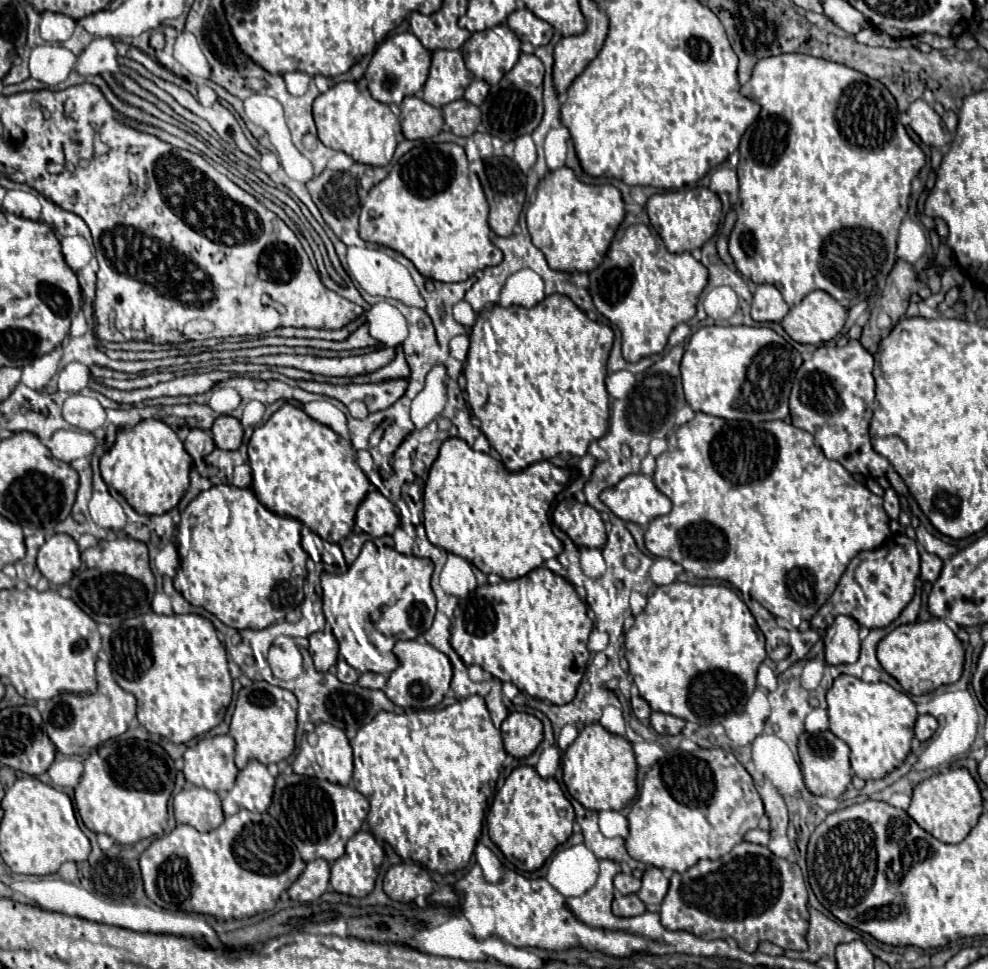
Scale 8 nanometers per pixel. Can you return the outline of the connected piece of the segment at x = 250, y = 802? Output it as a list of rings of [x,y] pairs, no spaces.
[[[250,761],[240,773],[234,787],[228,791],[226,799],[222,801],[224,813],[234,815],[240,809],[264,813],[272,803],[274,793],[274,777],[260,761]]]

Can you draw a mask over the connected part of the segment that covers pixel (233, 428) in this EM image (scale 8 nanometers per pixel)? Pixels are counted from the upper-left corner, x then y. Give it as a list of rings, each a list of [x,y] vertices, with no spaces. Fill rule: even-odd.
[[[228,415],[218,417],[216,423],[212,425],[212,435],[218,449],[234,451],[242,445],[242,425],[234,417],[228,417]]]

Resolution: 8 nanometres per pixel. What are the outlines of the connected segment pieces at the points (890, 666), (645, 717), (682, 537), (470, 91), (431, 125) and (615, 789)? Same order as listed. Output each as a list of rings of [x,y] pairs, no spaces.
[[[942,619],[898,625],[886,637],[880,639],[876,655],[882,669],[892,675],[904,691],[912,695],[930,693],[940,685],[956,683],[962,675],[964,665],[964,647]]]
[[[634,691],[634,695],[632,695],[632,711],[634,711],[634,715],[636,715],[644,725],[650,723],[650,713],[652,713],[652,709],[650,709],[648,701],[644,701],[636,691]]]
[[[696,413],[692,421],[680,425],[670,437],[668,437],[668,449],[660,457],[656,457],[656,473],[654,473],[656,487],[672,501],[672,511],[664,517],[654,519],[644,533],[645,546],[656,557],[672,559],[674,563],[680,563],[686,571],[692,571],[696,577],[706,579],[722,579],[732,586],[747,593],[756,599],[762,607],[766,607],[774,617],[786,619],[790,625],[798,627],[802,621],[812,619],[818,609],[830,599],[834,593],[842,573],[846,571],[850,559],[858,555],[864,549],[876,549],[884,543],[884,539],[890,535],[888,527],[888,515],[882,507],[882,497],[874,495],[868,487],[858,483],[838,461],[830,461],[822,455],[822,451],[816,447],[814,437],[784,421],[760,421],[760,423],[748,423],[748,421],[726,421],[720,417],[712,417],[706,413]]]
[[[474,79],[474,81],[468,85],[464,99],[470,101],[470,103],[474,103],[474,105],[482,105],[482,101],[484,101],[486,95],[488,95],[488,89],[490,89],[488,83],[484,83],[482,79]]]
[[[412,95],[400,103],[400,125],[405,139],[426,139],[442,131],[444,117],[440,109]]]
[[[600,723],[586,725],[578,739],[564,751],[562,757],[564,785],[568,793],[590,811],[624,809],[636,797],[636,757],[632,743],[620,735],[606,731]]]

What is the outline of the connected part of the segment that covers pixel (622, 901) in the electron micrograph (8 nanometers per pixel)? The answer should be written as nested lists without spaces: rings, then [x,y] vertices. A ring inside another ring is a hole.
[[[616,895],[612,903],[612,913],[618,917],[636,917],[646,911],[644,903],[638,899],[638,895]]]

